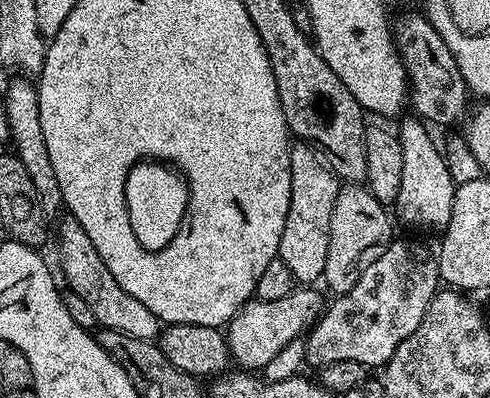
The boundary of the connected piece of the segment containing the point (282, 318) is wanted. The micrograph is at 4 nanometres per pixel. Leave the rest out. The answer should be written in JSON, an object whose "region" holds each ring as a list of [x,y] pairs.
{"region":[[[298,285],[287,296],[283,296],[280,300],[271,300],[270,302],[262,302],[260,300],[250,300],[246,302],[245,307],[227,323],[227,339],[229,343],[229,357],[234,363],[241,365],[249,372],[264,371],[267,364],[271,364],[271,360],[275,360],[275,356],[279,356],[279,352],[283,352],[283,348],[287,348],[287,344],[298,341],[306,332],[313,329],[313,325],[317,323],[317,319],[321,317],[327,302],[321,299],[321,294],[317,288],[310,288],[308,285]]]}

